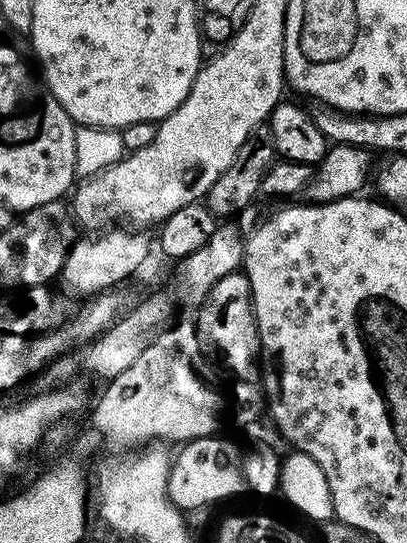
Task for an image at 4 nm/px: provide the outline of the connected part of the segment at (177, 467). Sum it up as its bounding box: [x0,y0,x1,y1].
[167,434,281,510]

